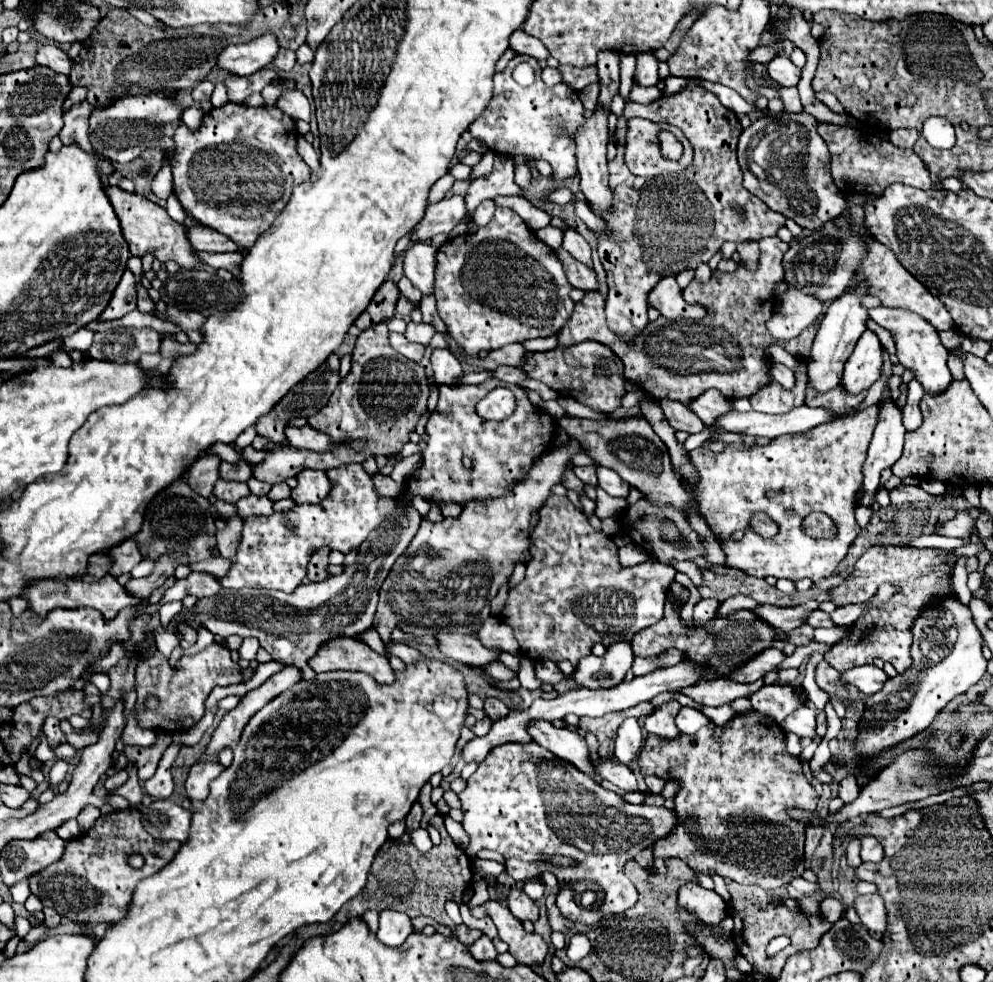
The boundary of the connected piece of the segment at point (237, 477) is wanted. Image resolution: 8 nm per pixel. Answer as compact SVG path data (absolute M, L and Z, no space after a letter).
M237 449L239 453L239 461L233 465L233 463L221 463L221 477L223 479L231 479L231 481L247 481L251 475L253 475L253 467L249 461L243 459L243 451Z

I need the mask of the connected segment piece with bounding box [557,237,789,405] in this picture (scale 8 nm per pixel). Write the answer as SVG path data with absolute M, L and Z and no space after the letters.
M765 237L759 241L759 245L761 257L755 273L747 271L745 267L739 267L735 273L717 269L706 284L691 281L683 290L683 298L687 303L699 303L707 311L707 315L697 323L685 319L669 321L659 317L655 323L645 327L645 333L641 333L633 345L625 345L625 341L621 341L621 337L611 333L605 325L605 301L601 293L589 291L579 303L575 303L571 321L567 321L557 335L557 345L571 347L581 341L597 341L607 345L623 361L625 378L641 386L643 391L653 393L657 401L673 399L687 405L693 399L689 395L697 397L709 387L719 389L725 397L731 397L735 391L733 399L751 397L765 383L769 383L769 375L765 371L769 365L767 347L775 341L771 339L765 323L771 319L775 307L773 285L783 281L781 259L789 249L789 245L779 237Z

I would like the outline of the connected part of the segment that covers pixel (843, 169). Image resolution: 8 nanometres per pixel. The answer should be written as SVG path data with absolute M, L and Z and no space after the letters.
M821 123L817 133L829 147L831 153L831 175L841 193L879 193L893 183L903 183L917 189L931 189L933 181L923 161L913 149L899 149L889 141L879 141L875 135L863 135L863 131L845 127L845 125L827 125Z

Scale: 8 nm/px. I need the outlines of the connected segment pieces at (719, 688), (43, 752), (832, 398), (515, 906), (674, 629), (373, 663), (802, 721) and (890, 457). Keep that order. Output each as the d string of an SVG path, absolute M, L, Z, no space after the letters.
M764 678L755 683L735 683L735 681L701 681L693 687L685 687L681 693L691 697L695 703L701 705L723 705L723 703L731 703L737 697L747 697L749 693L757 691L761 685L764 685Z
M41 727L41 742L33 755L41 762L54 760L56 758L53 750L49 748L49 743L44 735L43 728Z
M841 385L831 389L831 391L827 391L827 393L817 393L815 389L809 387L807 389L807 397L805 397L805 405L809 405L809 407L823 407L823 409L831 411L833 415L841 417L841 415L847 415L847 413L855 411L857 405L863 401L863 397L865 397L865 393L849 397L841 389Z
M513 889L507 895L507 907L521 921L537 921L539 919L539 907L525 891Z
M669 599L665 603L665 617L657 625L637 633L637 637L633 637L633 641L631 641L631 645L633 645L633 653L637 657L655 657L671 647L677 647L687 653L685 659L699 661L699 663L703 661L703 663L707 663L707 667L711 671L725 675L725 673L733 671L735 667L739 667L741 663L755 657L757 653L761 653L763 649L769 649L773 645L773 639L775 639L773 627L759 621L747 609L739 609L735 613L731 613L727 619L715 617L709 623L705 623L703 627L683 627L679 621L679 613L675 611L673 601Z
M335 637L327 643L323 643L317 653L309 659L309 667L315 673L323 671L363 671L377 679L377 683L393 683L395 675L387 661L387 657L375 653L369 649L367 643L363 643L357 637Z
M803 705L801 709L797 709L789 717L785 717L781 727L799 737L809 737L813 741L819 741L819 737L815 735L815 711L807 705Z
M881 401L881 413L879 423L873 433L873 441L869 445L867 459L863 463L863 487L861 495L857 497L859 505L871 507L875 503L875 491L879 489L881 471L895 465L895 461L901 457L903 449L903 411L895 401Z

